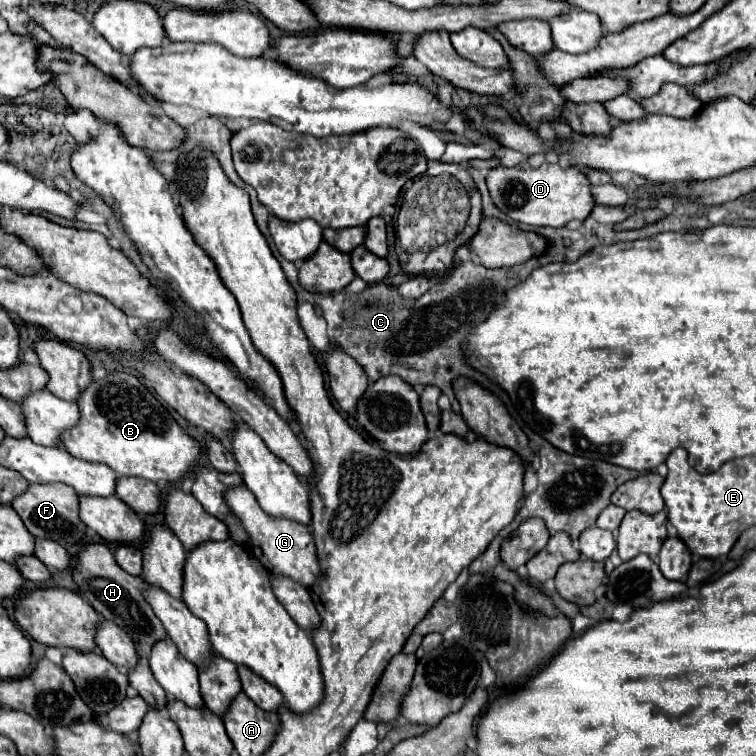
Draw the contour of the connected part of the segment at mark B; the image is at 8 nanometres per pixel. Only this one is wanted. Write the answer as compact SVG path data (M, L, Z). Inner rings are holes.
M108 373L104 379L92 381L92 385L88 385L88 389L84 389L84 393L78 397L78 409L80 421L60 437L64 449L78 459L104 463L118 475L136 475L154 483L178 481L184 473L188 473L190 467L198 463L200 445L180 429L160 399L132 373Z

